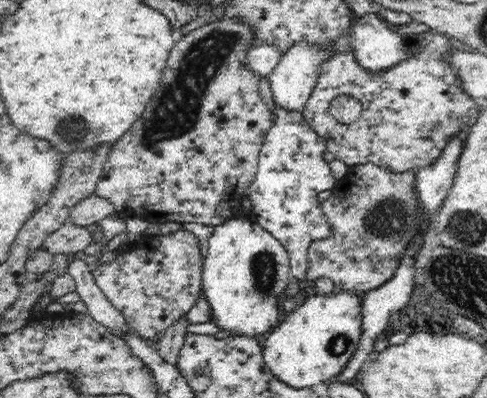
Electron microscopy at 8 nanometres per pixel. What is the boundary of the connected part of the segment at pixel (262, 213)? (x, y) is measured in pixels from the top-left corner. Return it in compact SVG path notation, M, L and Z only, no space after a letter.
M276 100L272 106L274 122L259 152L256 180L249 186L246 196L251 200L251 215L287 249L290 278L304 283L308 244L336 235L316 198L320 191L330 190L335 181L331 175L325 138L306 121L302 109L295 111Z

